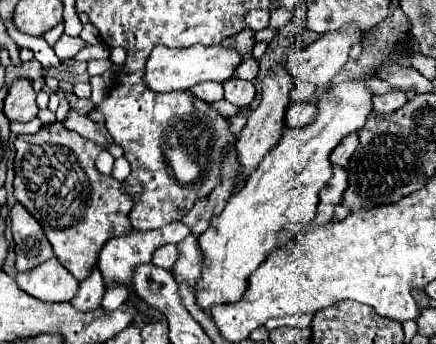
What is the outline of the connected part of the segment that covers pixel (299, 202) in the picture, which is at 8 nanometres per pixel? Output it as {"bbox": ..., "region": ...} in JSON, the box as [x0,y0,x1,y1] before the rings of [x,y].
{"bbox":[196,79,372,313],"region":[[[364,79],[340,83],[332,89],[326,89],[318,101],[318,115],[316,121],[304,129],[292,131],[284,129],[280,143],[262,159],[258,169],[250,175],[246,187],[242,187],[236,195],[232,195],[224,207],[224,211],[212,219],[210,227],[198,237],[198,245],[202,251],[202,275],[196,283],[196,305],[208,313],[212,305],[224,305],[240,301],[246,287],[248,277],[254,269],[258,269],[264,259],[278,247],[286,245],[288,239],[300,235],[302,227],[310,223],[316,215],[318,193],[332,177],[332,163],[330,153],[332,149],[350,133],[356,133],[364,123],[368,113],[372,111],[372,91],[364,83]]]}

